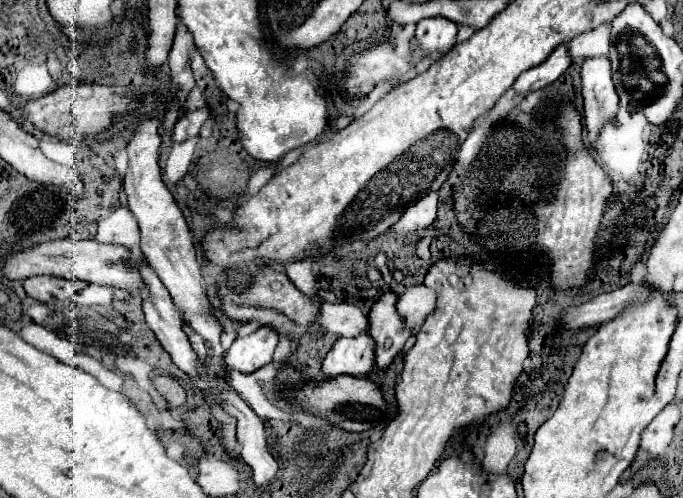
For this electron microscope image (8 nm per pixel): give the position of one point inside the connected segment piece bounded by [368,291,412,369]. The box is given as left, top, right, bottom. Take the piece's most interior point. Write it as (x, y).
(388, 328)

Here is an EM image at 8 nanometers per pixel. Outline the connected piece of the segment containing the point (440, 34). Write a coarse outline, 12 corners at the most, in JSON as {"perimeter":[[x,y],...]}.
{"perimeter":[[442,17],[416,27],[424,55],[444,55],[456,43],[458,25]]}

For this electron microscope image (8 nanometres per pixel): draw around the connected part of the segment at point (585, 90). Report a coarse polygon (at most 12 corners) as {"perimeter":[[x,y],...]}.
{"perimeter":[[604,55],[582,63],[584,123],[594,145],[618,95]]}

